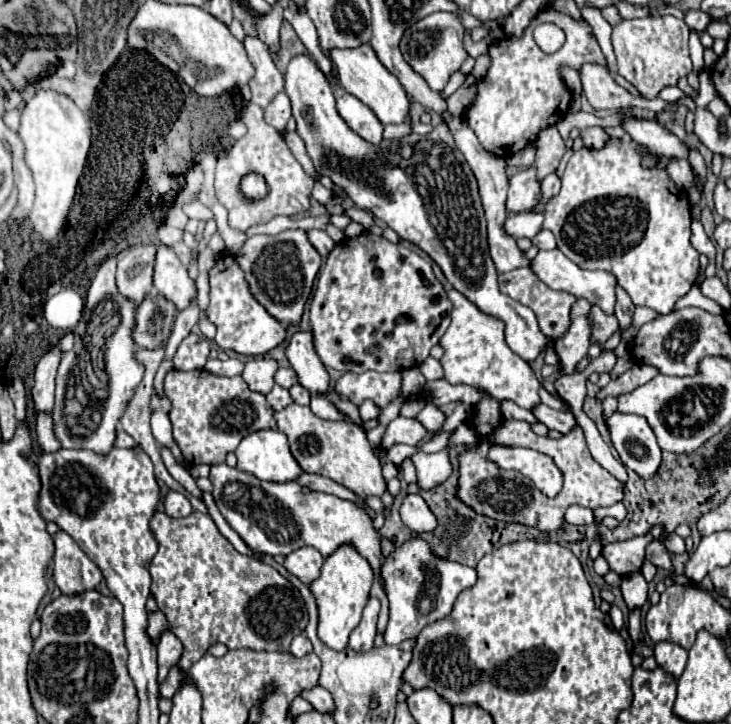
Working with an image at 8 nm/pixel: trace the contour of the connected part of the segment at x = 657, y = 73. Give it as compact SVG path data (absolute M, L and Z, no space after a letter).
M606 7L602 13L612 25L612 47L618 61L618 73L626 77L644 97L654 99L662 87L676 85L680 77L686 77L692 71L688 53L690 29L684 21L672 15L622 21L614 7Z

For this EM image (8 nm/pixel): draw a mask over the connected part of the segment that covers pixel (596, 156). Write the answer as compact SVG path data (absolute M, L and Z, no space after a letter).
M612 139L604 149L588 149L588 147L582 147L580 151L576 151L570 161L566 163L566 169L564 169L564 175L562 175L562 187L560 187L560 193L554 195L548 203L546 203L546 219L544 219L544 227L548 231L554 233L556 237L556 243L558 243L558 249L568 257L572 259L578 267L582 269L604 269L604 271L610 271L616 275L618 279L618 285L630 295L632 303L634 305L642 305L642 307L650 307L658 313L670 313L674 309L674 303L684 297L692 285L696 283L696 273L698 273L698 257L700 253L690 245L690 203L688 203L688 197L684 191L680 191L680 187L674 185L674 181L666 175L664 171L664 165L668 159L660 157L660 163L656 169L642 169L640 165L640 155L638 155L638 149L640 145L636 141L622 141L622 139Z

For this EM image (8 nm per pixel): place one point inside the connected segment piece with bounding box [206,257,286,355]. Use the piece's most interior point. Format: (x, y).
(244, 326)

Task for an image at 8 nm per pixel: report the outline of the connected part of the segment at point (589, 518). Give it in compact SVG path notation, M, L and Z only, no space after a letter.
M572 505L566 515L564 515L566 523L574 523L574 525L588 525L588 523L594 523L594 515L590 509L582 509L578 505Z

